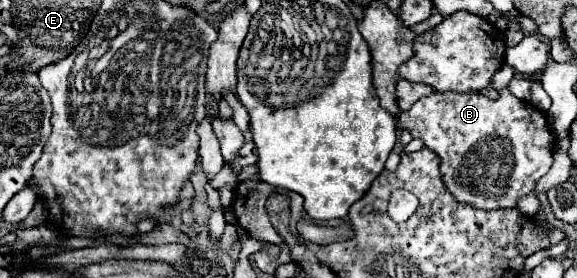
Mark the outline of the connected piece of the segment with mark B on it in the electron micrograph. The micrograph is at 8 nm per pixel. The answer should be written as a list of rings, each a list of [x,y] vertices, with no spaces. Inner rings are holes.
[[[506,86],[498,90],[498,98],[492,100],[482,92],[456,94],[456,92],[434,92],[420,98],[410,110],[400,112],[398,124],[414,138],[422,140],[428,150],[440,158],[440,174],[448,190],[460,204],[468,204],[478,210],[504,210],[516,208],[518,200],[528,196],[536,182],[552,168],[552,154],[556,138],[548,126],[548,116],[536,110],[532,104],[518,100]]]

